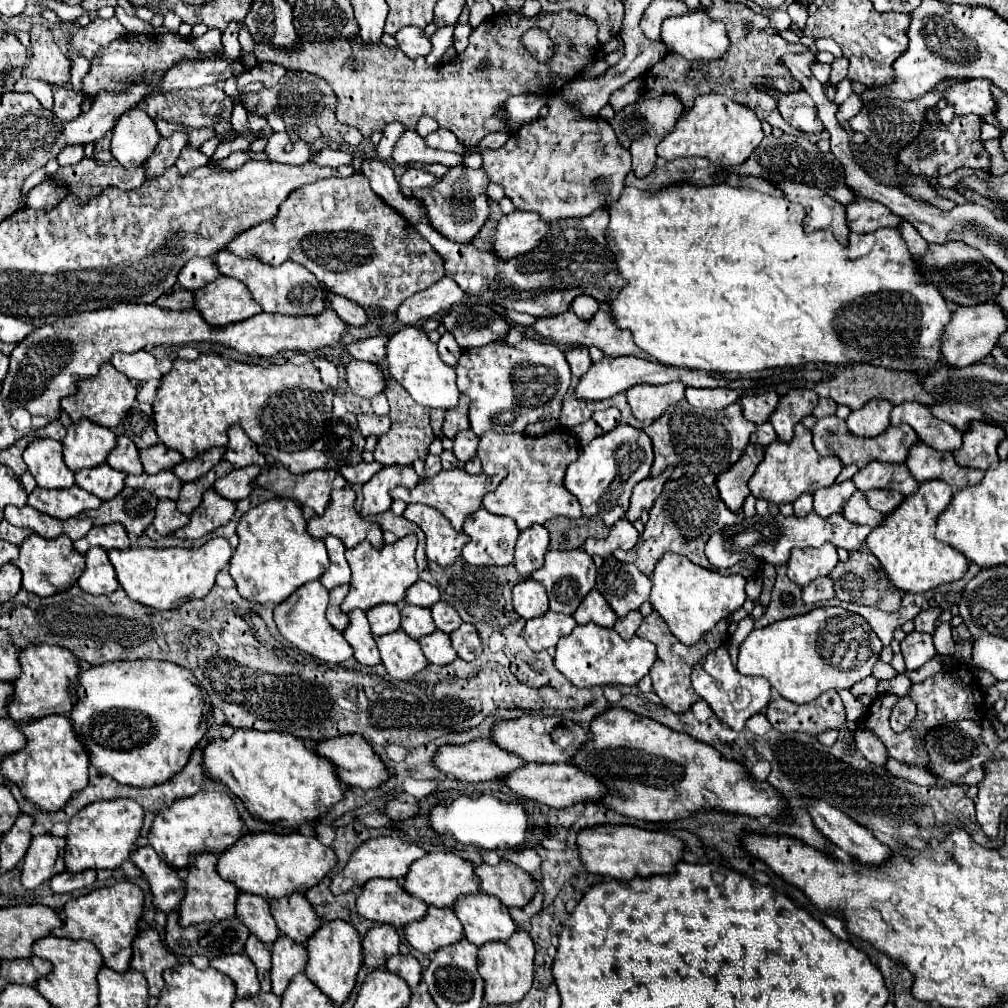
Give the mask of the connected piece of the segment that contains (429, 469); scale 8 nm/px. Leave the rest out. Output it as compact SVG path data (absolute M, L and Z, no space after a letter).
M427 456L425 458L425 478L431 478L441 472L441 460L439 456Z

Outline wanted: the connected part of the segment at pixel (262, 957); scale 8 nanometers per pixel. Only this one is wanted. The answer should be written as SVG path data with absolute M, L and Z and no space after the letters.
M249 934L247 942L245 942L245 954L257 966L261 992L271 992L271 978L269 978L269 972L271 972L271 952L269 952L269 948L261 940L257 940L253 934Z

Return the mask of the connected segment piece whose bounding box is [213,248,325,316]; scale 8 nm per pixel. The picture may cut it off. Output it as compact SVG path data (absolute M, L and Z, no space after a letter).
M221 248L213 256L213 262L217 264L223 276L241 280L251 290L253 298L261 304L265 312L279 312L287 316L309 316L309 314L321 314L325 310L323 288L319 280L297 262L287 261L279 265L279 268L275 268L271 264L261 264L261 260L253 260L253 256L249 256L249 260L237 260L237 256L229 256L225 248Z

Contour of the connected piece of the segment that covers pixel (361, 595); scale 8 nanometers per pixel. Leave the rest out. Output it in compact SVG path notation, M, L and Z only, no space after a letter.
M407 534L395 544L385 544L381 550L373 548L369 542L361 542L355 548L347 550L347 562L351 566L351 590L341 604L343 612L351 612L353 608L369 610L377 604L401 604L405 598L405 590L417 582L417 562L415 562L417 534Z

